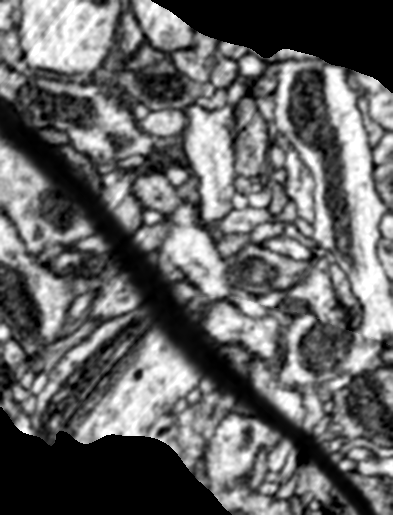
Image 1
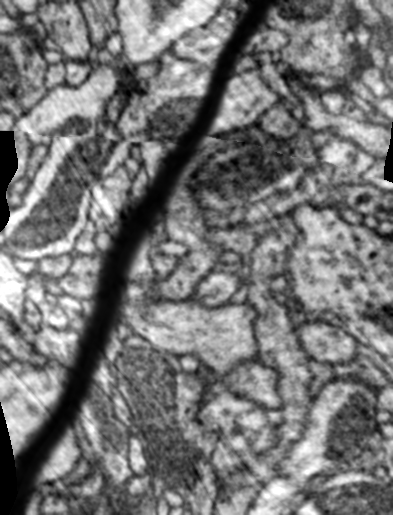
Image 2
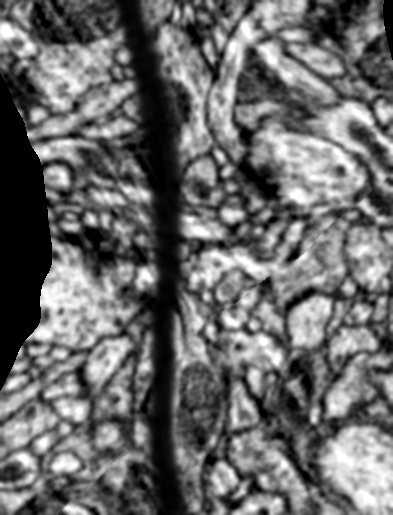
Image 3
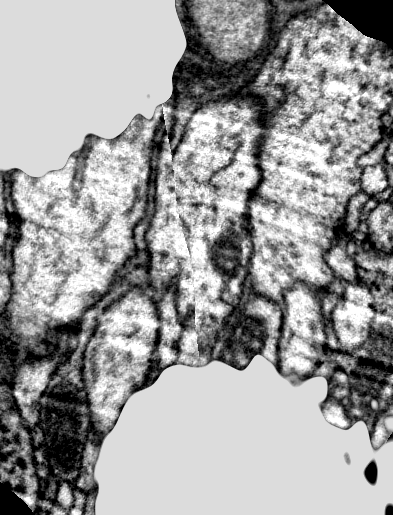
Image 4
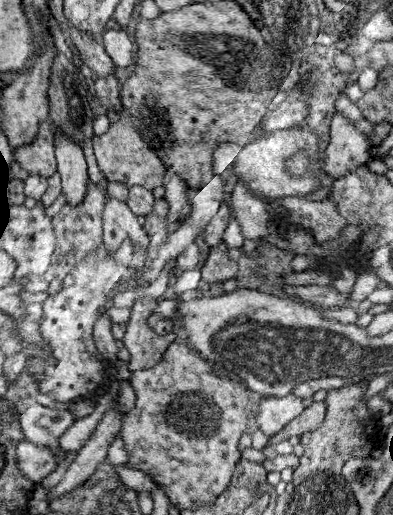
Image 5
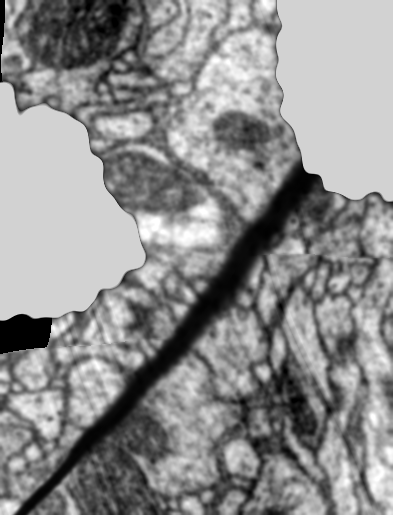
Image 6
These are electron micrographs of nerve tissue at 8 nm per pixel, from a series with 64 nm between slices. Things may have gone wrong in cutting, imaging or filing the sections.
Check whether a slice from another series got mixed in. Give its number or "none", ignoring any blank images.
4

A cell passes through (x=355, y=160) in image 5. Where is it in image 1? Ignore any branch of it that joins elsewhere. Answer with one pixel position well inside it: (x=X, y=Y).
(x=123, y=292)

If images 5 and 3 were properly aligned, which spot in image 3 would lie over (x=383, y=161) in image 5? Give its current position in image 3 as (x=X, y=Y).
(x=58, y=360)

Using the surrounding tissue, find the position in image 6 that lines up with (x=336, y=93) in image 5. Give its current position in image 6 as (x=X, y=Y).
(x=52, y=448)

